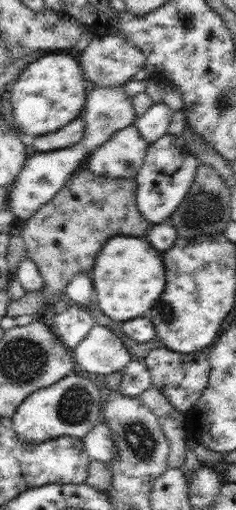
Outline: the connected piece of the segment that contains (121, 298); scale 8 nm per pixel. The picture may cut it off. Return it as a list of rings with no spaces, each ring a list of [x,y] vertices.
[[[118,235],[108,239],[97,254],[90,275],[101,311],[115,321],[141,317],[165,289],[165,267],[159,251],[144,237]]]

